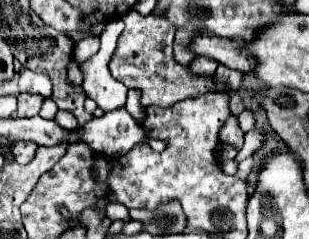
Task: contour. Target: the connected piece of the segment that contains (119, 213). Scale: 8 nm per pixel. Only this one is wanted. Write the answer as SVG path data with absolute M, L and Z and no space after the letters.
M111 200L109 204L107 204L107 216L111 218L111 220L125 220L125 223L130 222L131 218L129 216L129 210L121 204L121 202L117 202L117 200Z

